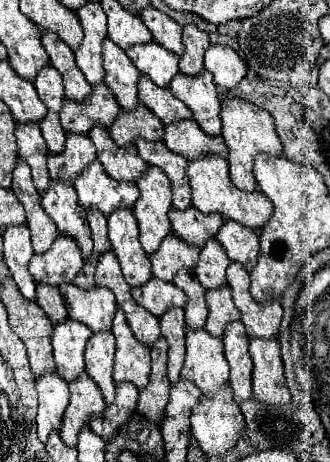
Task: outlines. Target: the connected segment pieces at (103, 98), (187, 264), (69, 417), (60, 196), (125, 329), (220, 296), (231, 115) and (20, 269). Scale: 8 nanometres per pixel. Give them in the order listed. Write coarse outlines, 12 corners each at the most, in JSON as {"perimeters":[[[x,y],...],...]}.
{"perimeters":[[[105,84],[81,104],[65,100],[61,126],[87,134],[109,130],[121,106]],[[169,234],[151,256],[153,276],[173,282],[195,268],[199,248]],[[87,374],[69,384],[71,402],[59,436],[77,446],[81,428],[105,412]],[[51,182],[41,206],[87,262],[93,240],[75,188]],[[123,312],[113,328],[117,340],[113,380],[145,388],[149,348],[137,344]],[[229,286],[207,290],[205,330],[217,338],[241,320]],[[221,100],[231,180],[255,192],[253,158],[283,156],[273,118],[247,100]],[[7,228],[5,258],[23,298],[35,300],[27,272],[33,258],[29,228]]]}

